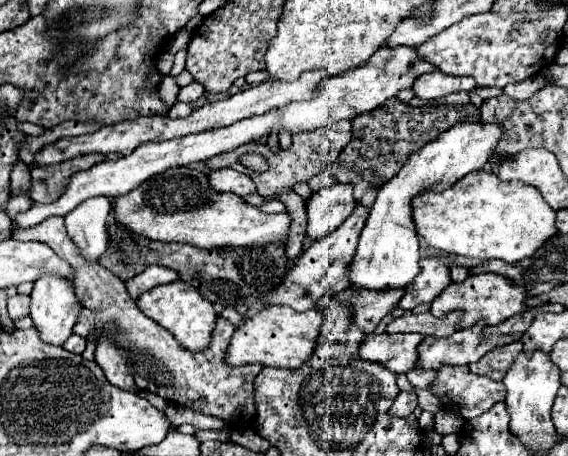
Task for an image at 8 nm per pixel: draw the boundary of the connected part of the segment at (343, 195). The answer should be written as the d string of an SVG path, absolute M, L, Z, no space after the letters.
M333 184L323 188L321 192L315 192L307 202L309 238L317 240L333 232L351 214L353 206L353 184Z

